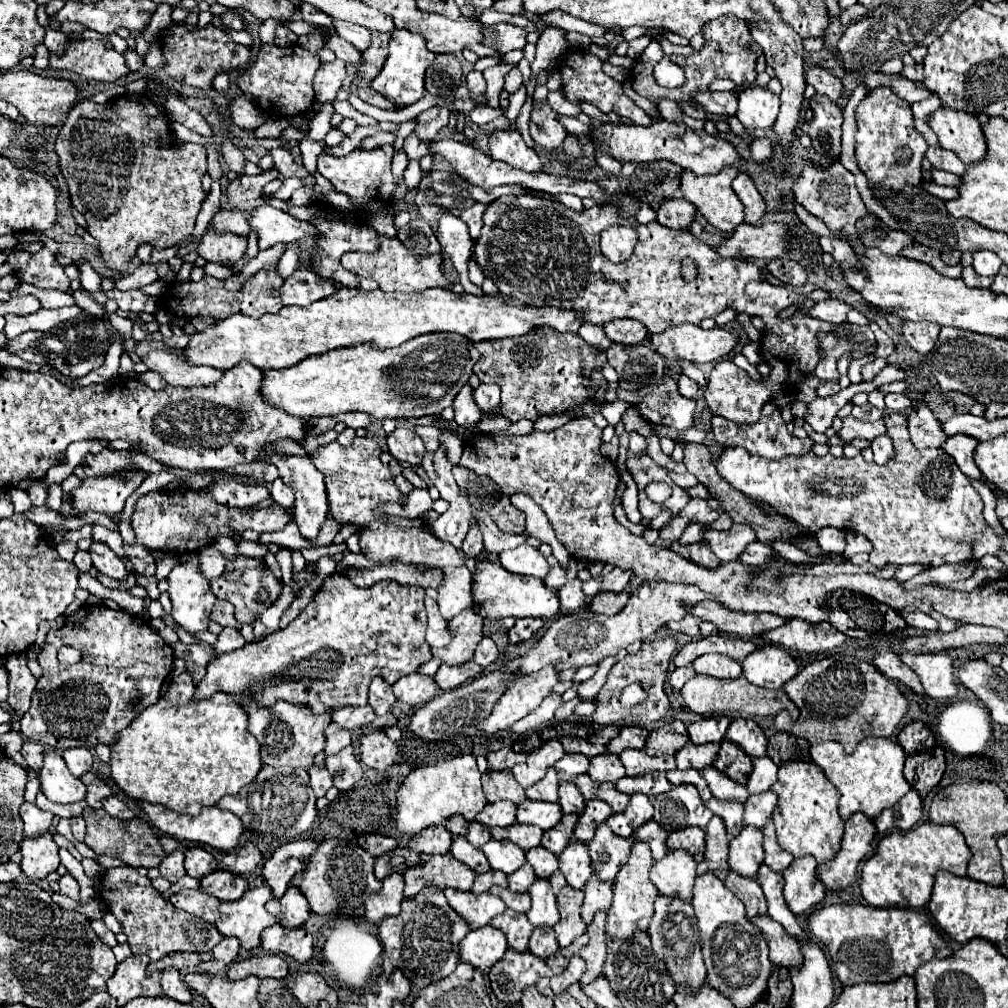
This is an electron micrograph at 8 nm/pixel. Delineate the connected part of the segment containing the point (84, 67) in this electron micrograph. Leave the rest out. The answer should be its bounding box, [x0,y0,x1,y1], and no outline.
[50,39,130,81]

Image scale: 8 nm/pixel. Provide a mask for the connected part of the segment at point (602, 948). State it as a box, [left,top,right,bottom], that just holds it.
[580,913,606,985]

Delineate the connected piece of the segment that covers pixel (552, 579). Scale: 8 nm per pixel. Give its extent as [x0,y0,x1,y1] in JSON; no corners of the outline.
[544,561,566,589]

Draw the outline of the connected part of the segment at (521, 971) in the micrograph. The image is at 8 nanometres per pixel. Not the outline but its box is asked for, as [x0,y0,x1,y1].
[488,949,554,1005]

